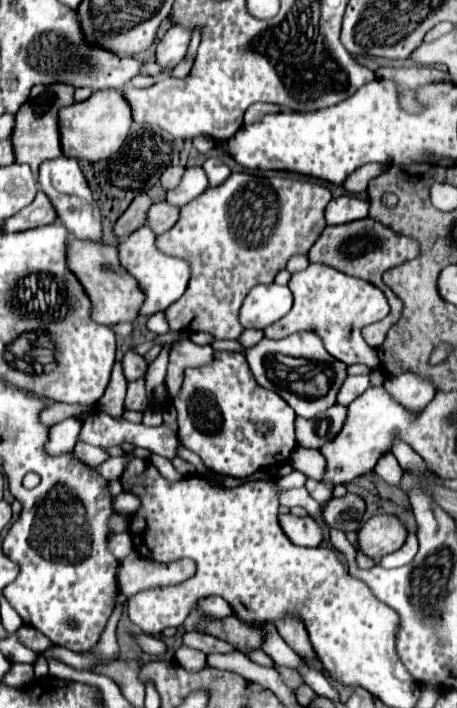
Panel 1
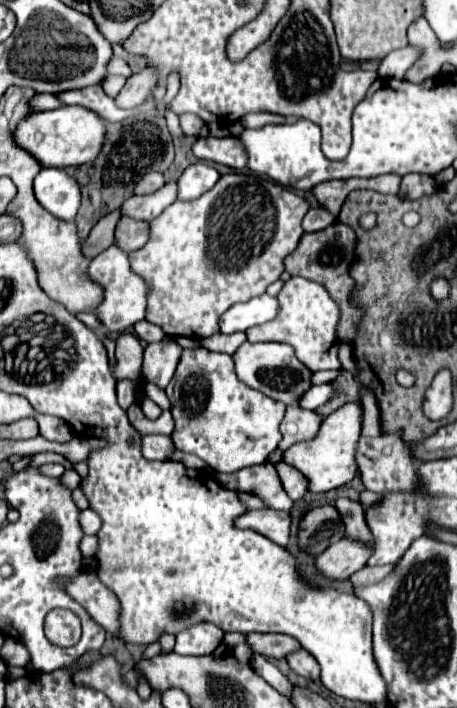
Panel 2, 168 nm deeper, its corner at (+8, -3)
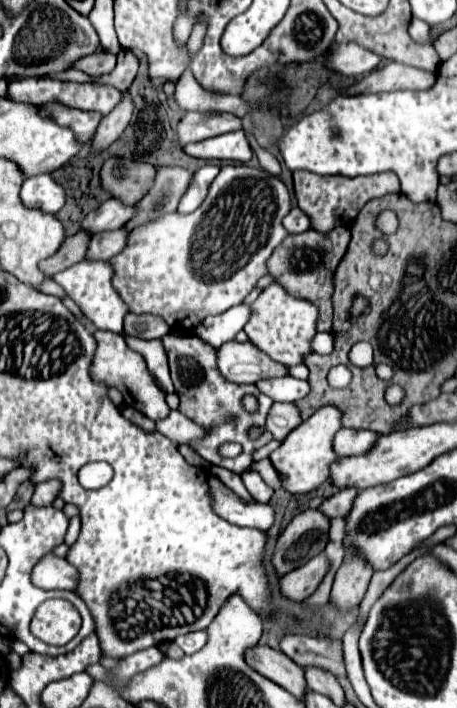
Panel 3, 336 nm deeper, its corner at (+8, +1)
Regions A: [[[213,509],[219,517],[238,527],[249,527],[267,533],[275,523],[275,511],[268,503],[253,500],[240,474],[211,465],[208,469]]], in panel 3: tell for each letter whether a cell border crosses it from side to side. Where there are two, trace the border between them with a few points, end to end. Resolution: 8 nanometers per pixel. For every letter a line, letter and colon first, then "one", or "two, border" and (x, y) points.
A: two, border (211, 475), (216, 476), (244, 500), (248, 502), (253, 501)

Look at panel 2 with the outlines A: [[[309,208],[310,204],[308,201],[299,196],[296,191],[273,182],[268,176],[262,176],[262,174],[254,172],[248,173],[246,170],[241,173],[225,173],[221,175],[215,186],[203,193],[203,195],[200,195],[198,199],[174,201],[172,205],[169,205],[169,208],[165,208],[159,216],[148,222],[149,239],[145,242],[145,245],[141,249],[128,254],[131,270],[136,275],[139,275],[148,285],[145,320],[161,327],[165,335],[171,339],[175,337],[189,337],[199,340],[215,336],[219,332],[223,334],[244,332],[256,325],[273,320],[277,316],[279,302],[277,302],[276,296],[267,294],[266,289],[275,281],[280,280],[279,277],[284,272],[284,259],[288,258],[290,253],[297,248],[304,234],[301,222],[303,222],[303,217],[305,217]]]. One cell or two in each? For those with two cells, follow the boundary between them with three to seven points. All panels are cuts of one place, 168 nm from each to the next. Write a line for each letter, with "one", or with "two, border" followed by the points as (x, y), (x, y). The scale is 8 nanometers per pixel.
A: two, border (265, 292), (243, 302), (233, 304), (219, 318), (217, 324), (219, 331)

